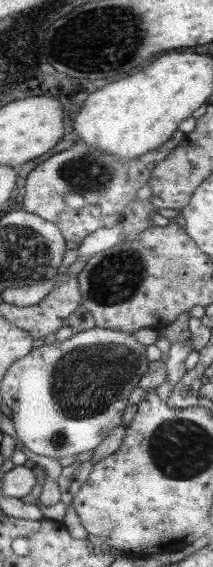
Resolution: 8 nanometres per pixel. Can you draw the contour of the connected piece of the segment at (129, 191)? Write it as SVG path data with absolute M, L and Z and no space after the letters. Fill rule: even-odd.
M179 130L174 132L174 136L171 136L163 147L125 162L119 160L115 154L87 148L87 144L79 142L71 150L54 154L29 174L25 182L25 200L23 206L19 207L44 220L53 221L64 234L68 249L79 249L89 234L99 228L111 229L122 221L126 207L136 199L139 190L152 179L152 173L159 162L179 144L185 142L186 134ZM71 193L79 194L85 199L85 206L81 210L74 210L66 204L65 199Z

